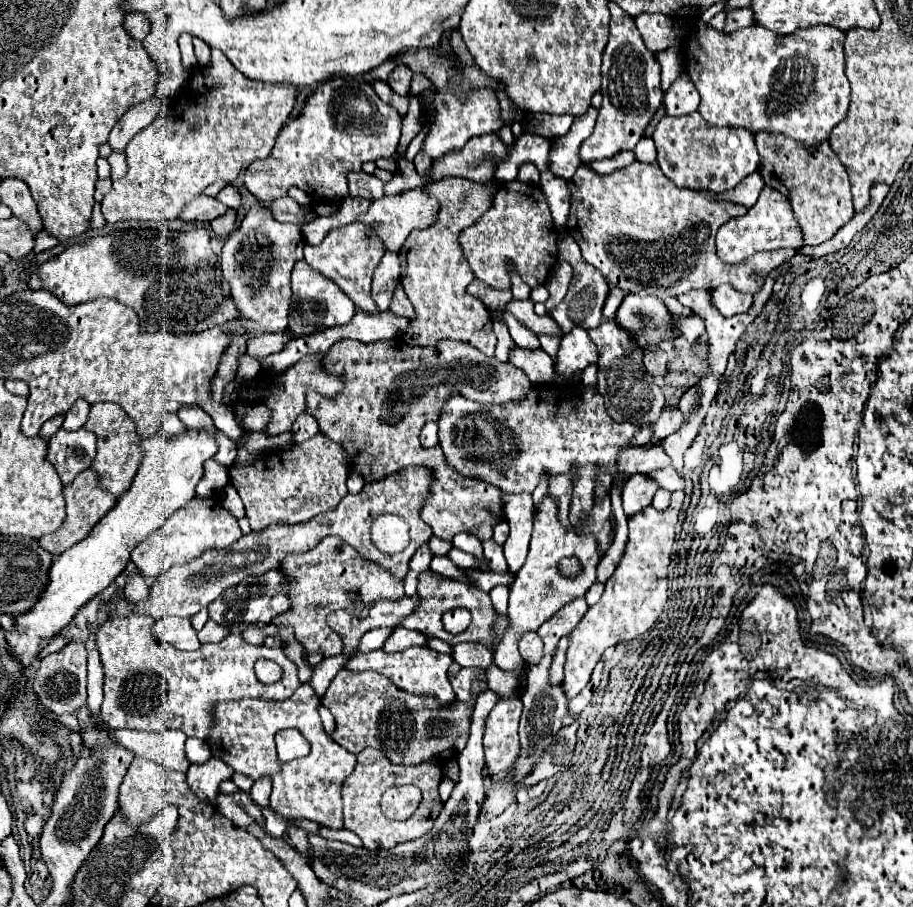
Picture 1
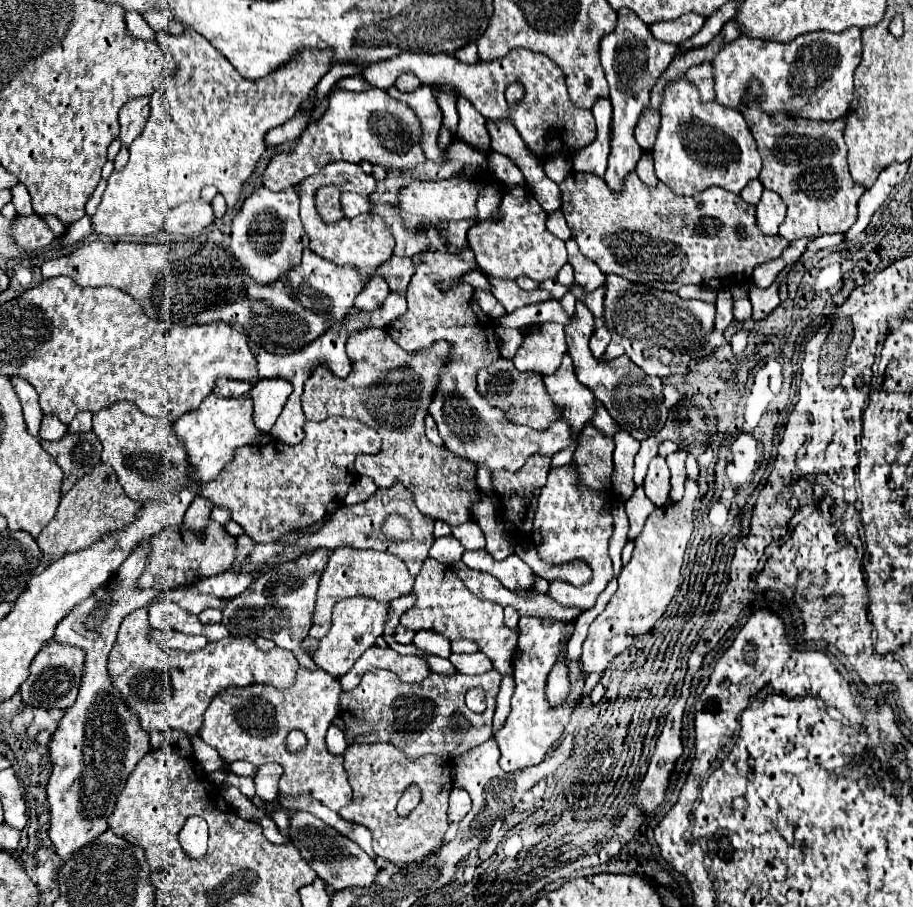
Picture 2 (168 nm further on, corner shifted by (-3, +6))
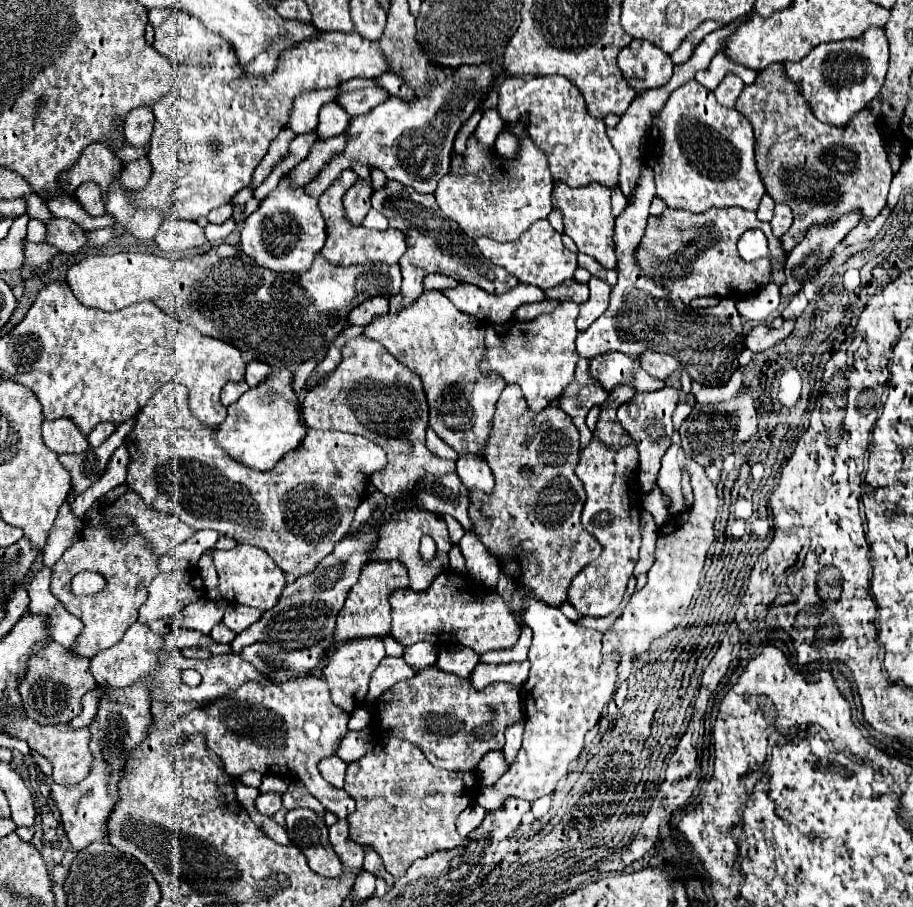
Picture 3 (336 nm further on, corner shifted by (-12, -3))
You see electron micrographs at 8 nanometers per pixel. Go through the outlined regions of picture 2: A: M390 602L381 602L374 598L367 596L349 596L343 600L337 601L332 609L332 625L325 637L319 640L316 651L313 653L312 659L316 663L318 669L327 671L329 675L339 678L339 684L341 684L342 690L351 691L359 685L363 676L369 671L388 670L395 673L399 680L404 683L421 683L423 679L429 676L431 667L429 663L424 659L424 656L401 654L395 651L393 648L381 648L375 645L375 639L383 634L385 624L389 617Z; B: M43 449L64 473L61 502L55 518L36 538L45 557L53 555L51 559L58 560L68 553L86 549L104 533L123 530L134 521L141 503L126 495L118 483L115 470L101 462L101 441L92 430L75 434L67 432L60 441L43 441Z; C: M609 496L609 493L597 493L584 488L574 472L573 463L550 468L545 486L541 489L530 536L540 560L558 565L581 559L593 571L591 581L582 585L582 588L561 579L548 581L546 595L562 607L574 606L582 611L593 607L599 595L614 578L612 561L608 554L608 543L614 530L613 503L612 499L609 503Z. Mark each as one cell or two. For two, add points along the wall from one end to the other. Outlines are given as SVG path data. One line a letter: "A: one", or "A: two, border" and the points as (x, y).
A: two, border (374, 645), (370, 646), (352, 664), (349, 670), (338, 677)
B: two, border (100, 462), (81, 477), (62, 495)
C: one

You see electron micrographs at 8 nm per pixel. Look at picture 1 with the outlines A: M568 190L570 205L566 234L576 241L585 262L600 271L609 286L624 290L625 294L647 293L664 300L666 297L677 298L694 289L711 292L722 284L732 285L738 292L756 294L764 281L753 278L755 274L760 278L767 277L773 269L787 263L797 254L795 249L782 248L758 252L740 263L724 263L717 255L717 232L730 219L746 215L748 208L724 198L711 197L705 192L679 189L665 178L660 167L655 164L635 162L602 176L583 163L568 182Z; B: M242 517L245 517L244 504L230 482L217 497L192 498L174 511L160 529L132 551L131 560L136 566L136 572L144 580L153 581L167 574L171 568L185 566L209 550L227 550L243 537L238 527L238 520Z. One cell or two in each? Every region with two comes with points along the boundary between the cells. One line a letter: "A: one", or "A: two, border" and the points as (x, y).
A: one
B: two, border (218, 496), (220, 504), (237, 520)

